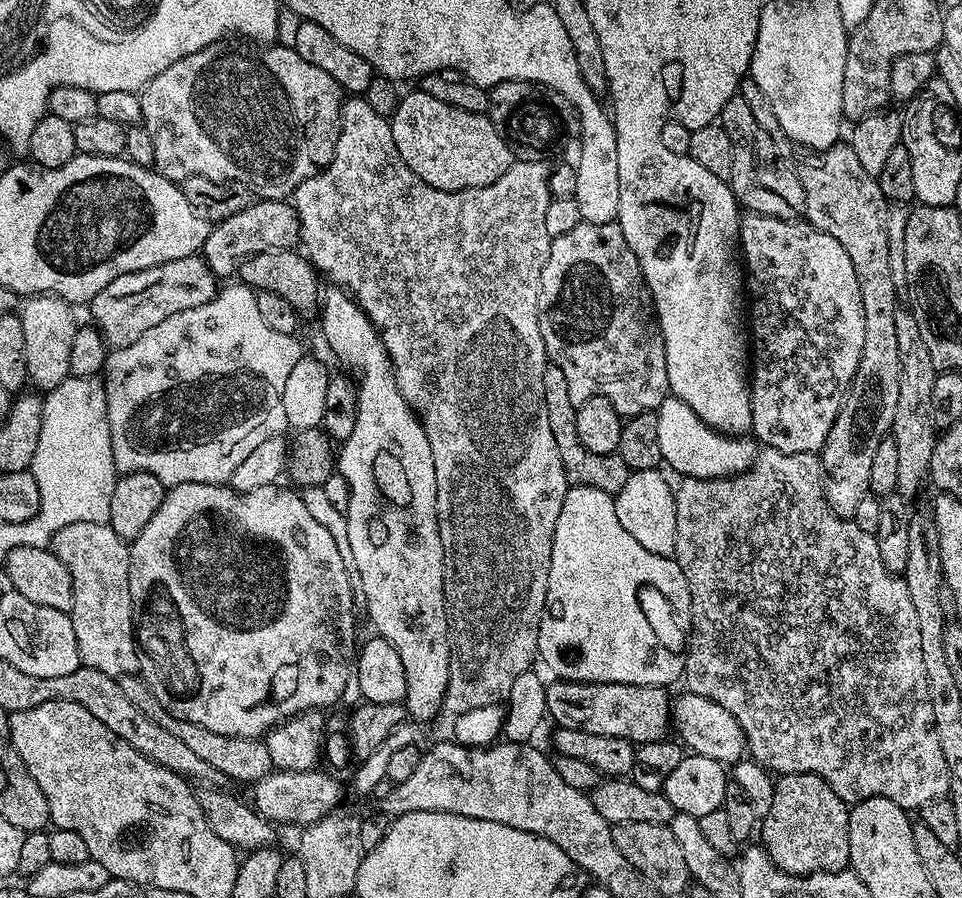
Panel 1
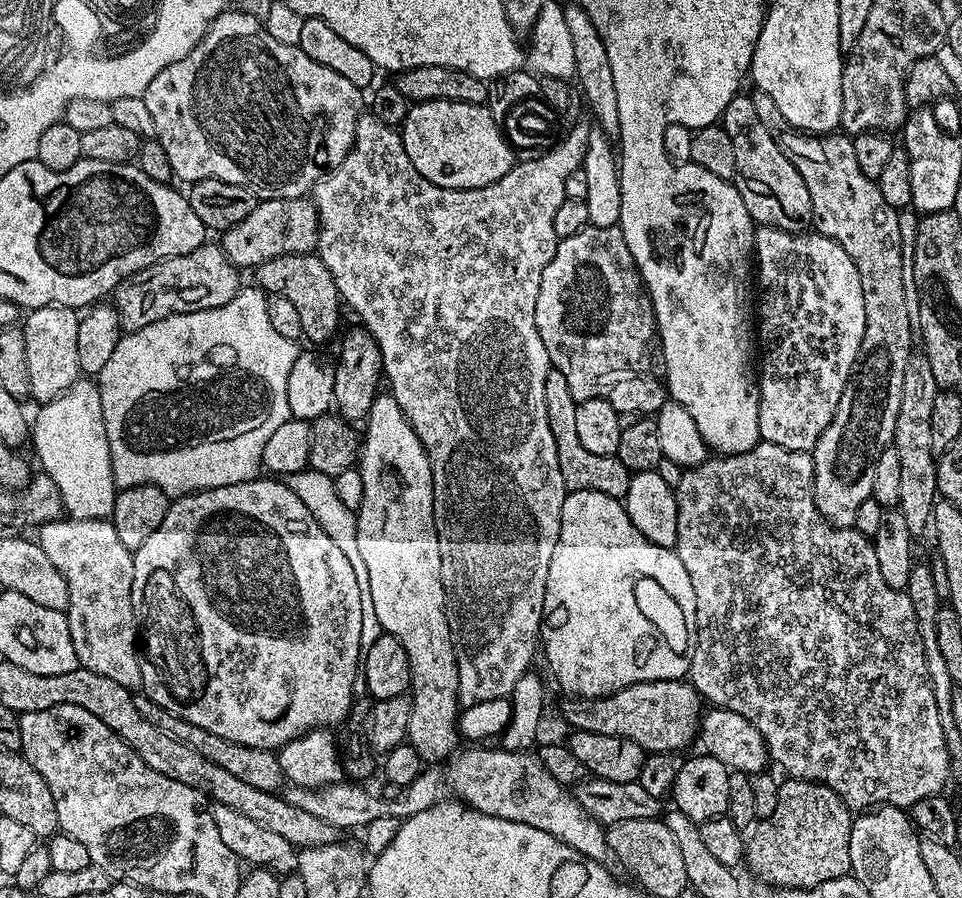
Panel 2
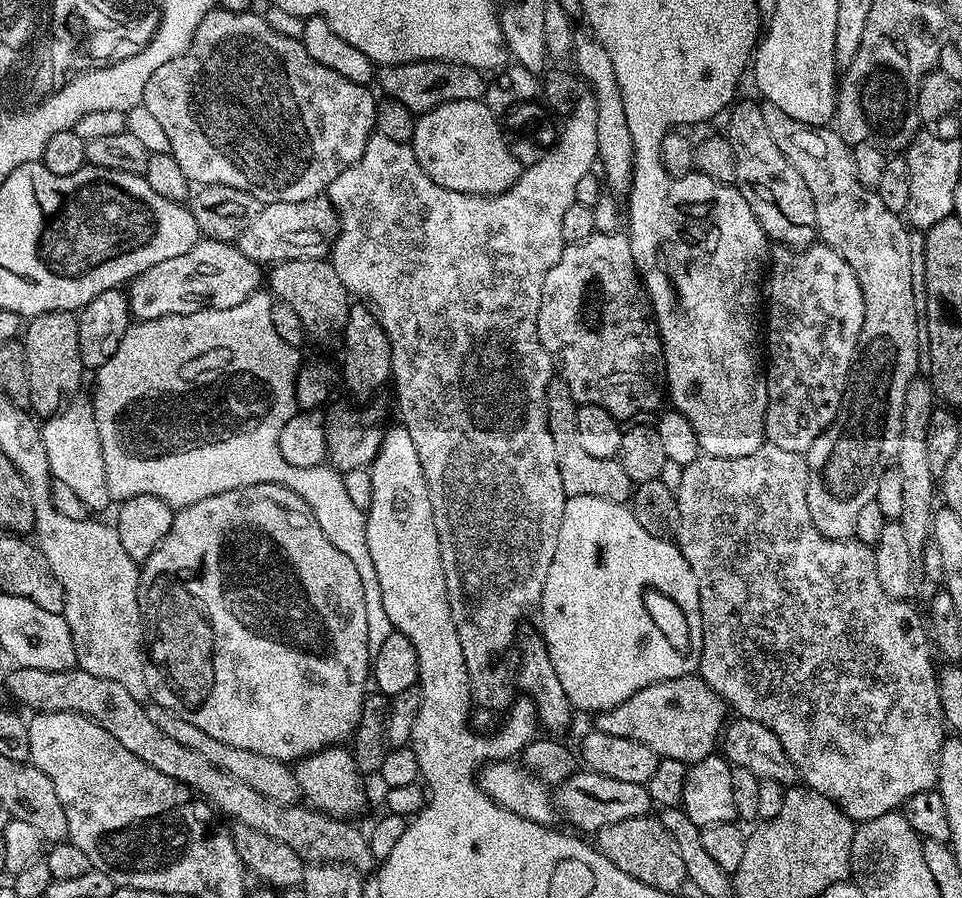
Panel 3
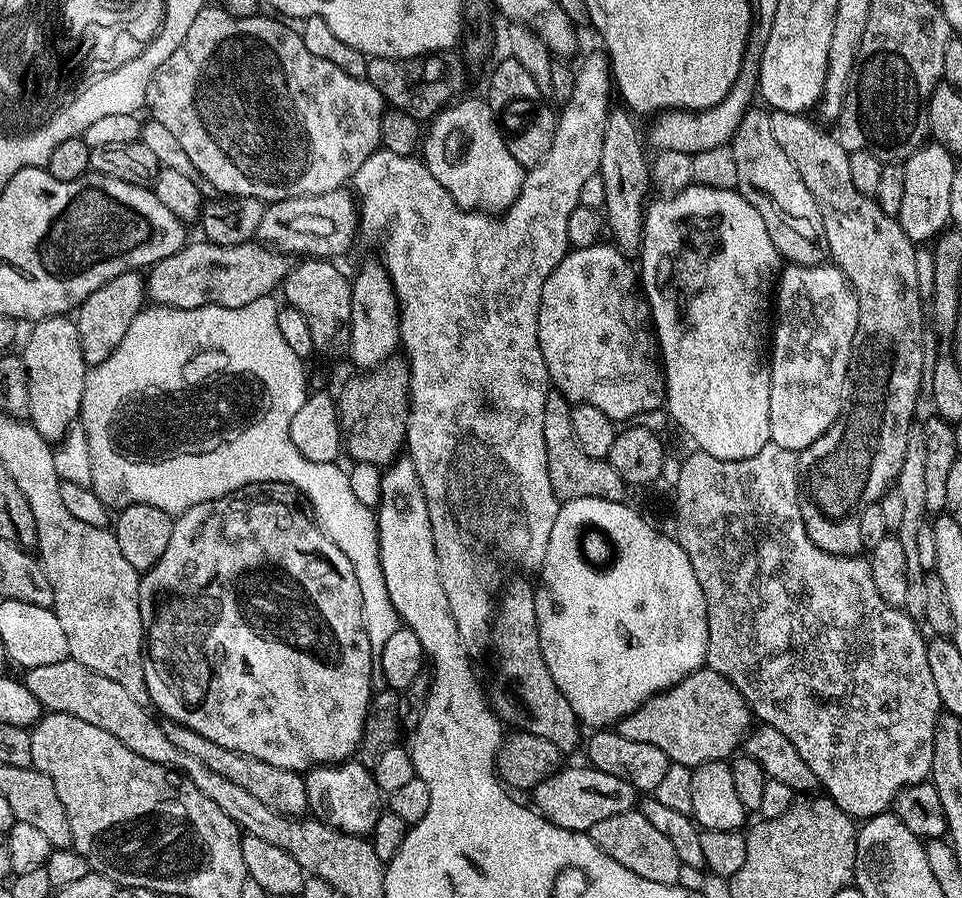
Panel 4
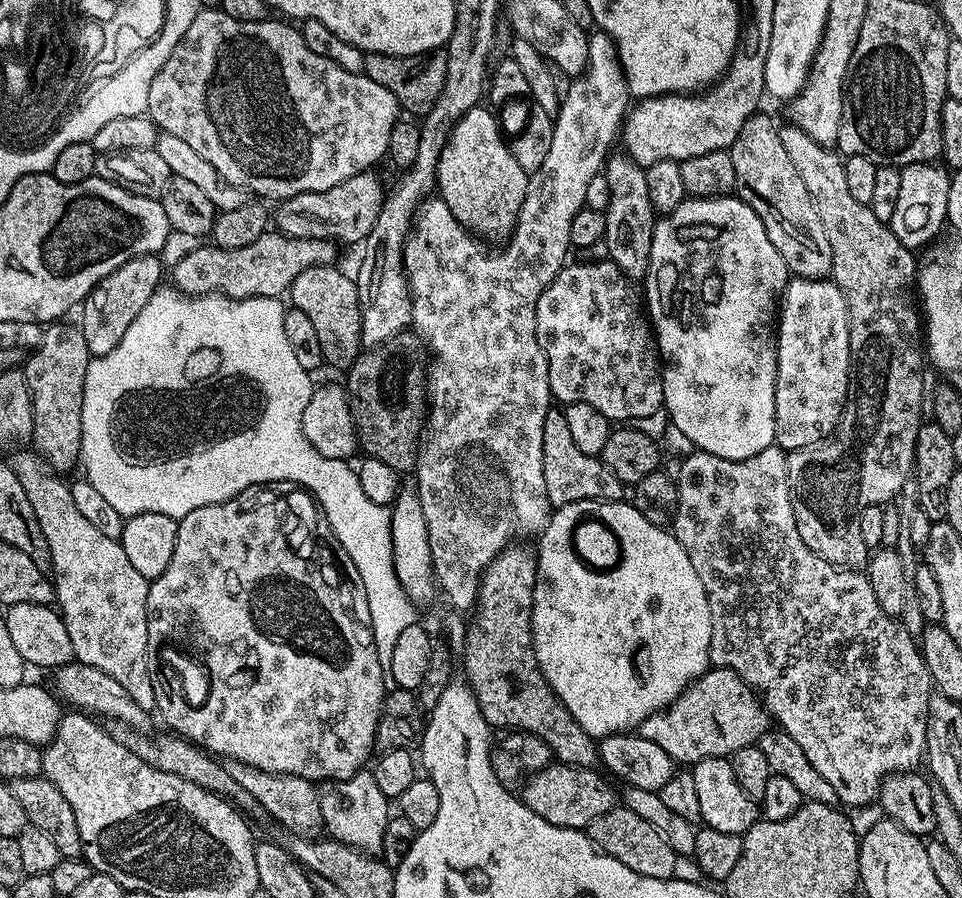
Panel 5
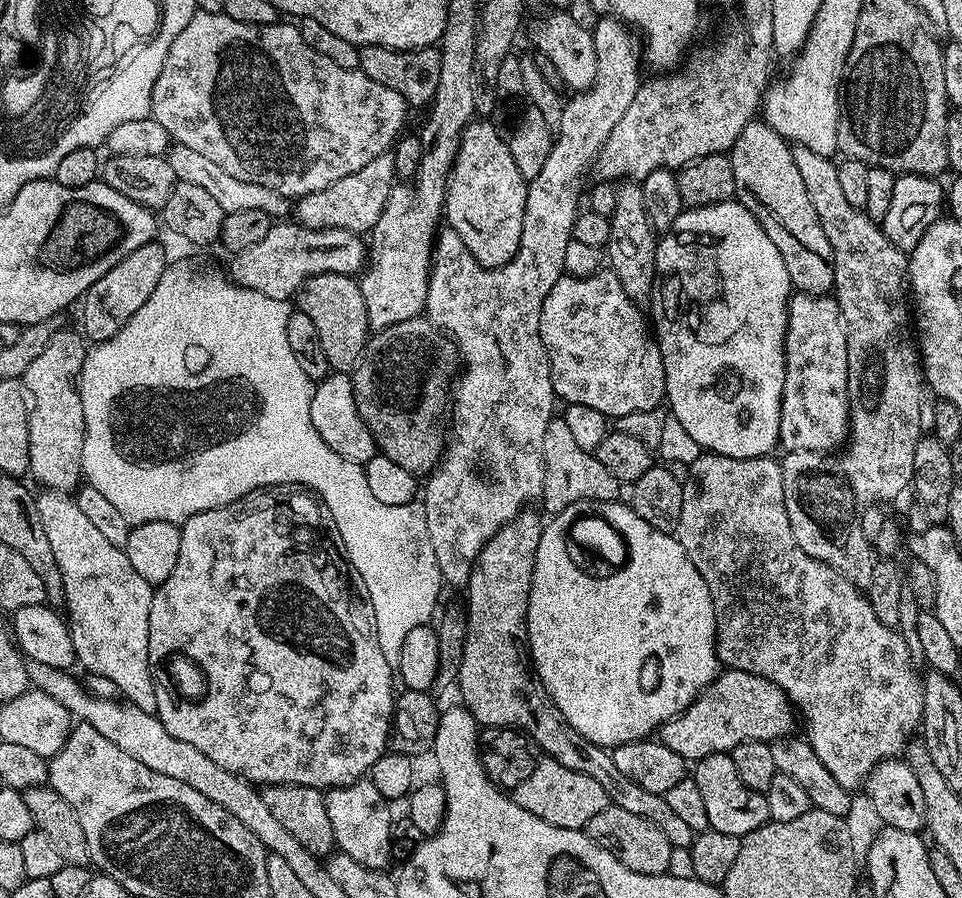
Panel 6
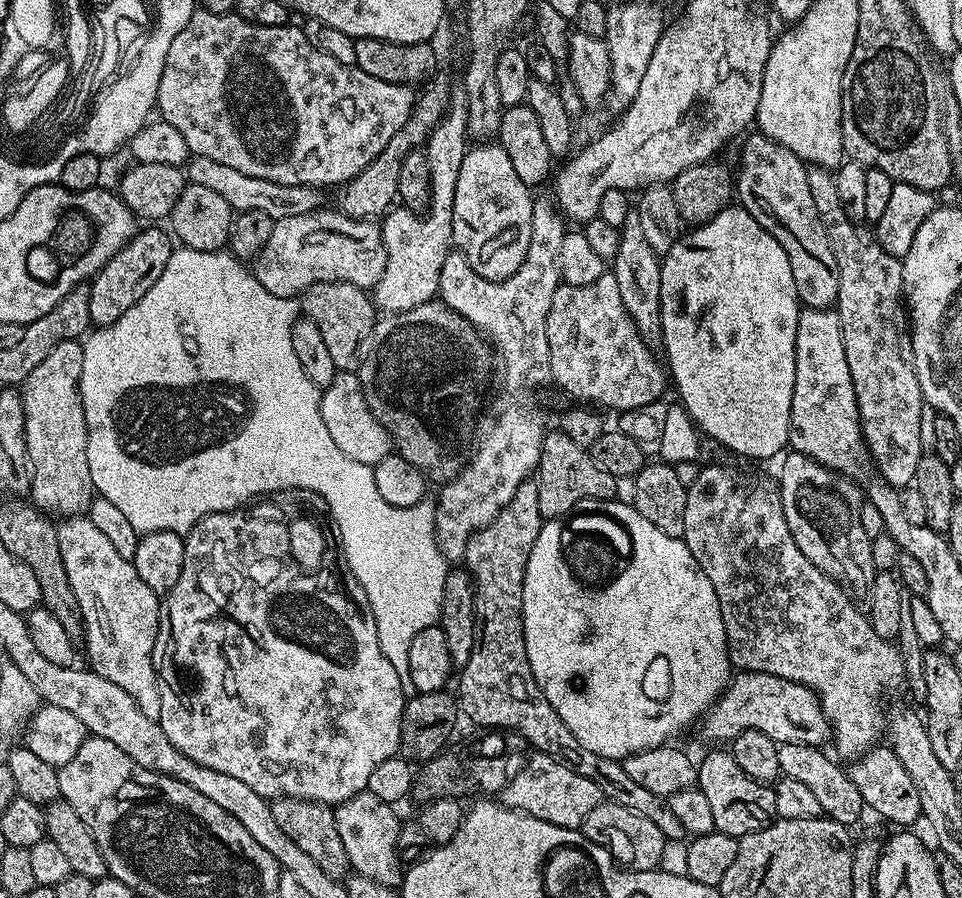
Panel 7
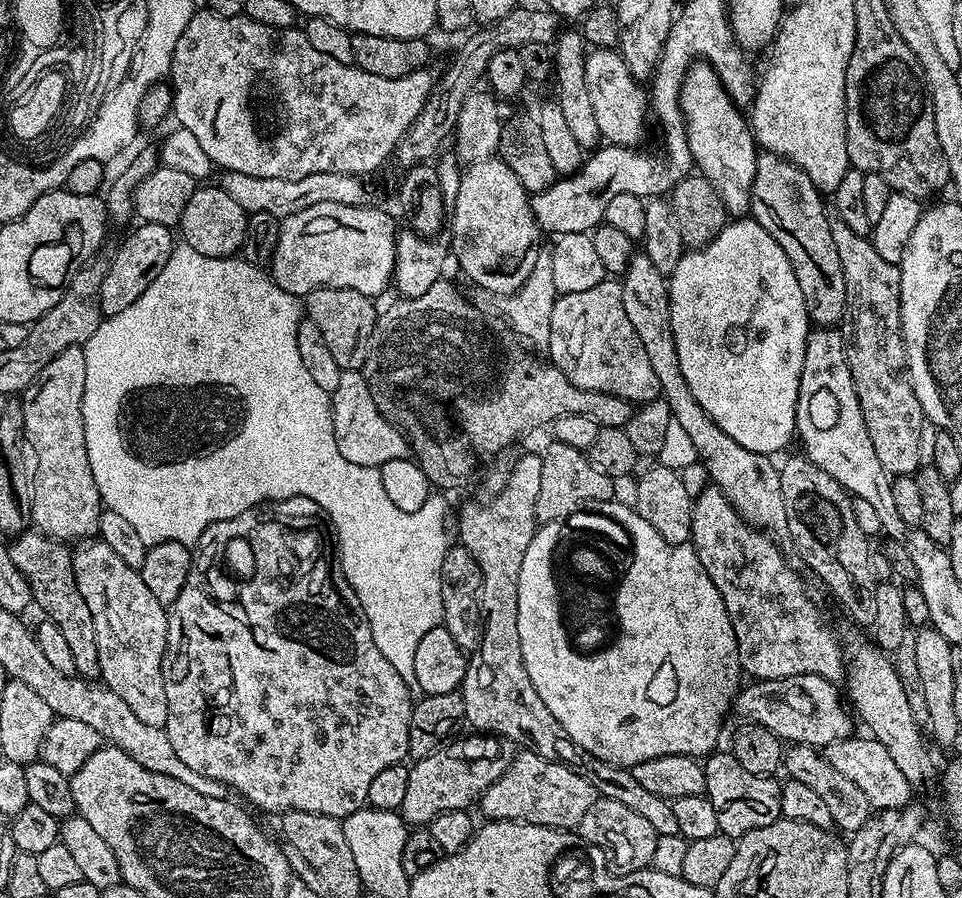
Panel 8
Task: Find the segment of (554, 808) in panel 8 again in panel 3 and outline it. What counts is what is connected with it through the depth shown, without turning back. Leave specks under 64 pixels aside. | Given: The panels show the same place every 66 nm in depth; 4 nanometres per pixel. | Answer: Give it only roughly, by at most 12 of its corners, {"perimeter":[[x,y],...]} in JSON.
{"perimeter":[[578,770],[558,804],[592,834],[654,805],[645,785]]}

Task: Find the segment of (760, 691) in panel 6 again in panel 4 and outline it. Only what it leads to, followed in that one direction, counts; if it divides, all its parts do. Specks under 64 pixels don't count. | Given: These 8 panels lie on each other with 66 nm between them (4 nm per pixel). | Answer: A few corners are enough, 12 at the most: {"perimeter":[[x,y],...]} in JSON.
{"perimeter":[[692,672],[618,721],[693,769],[727,761],[750,726],[740,692]]}

